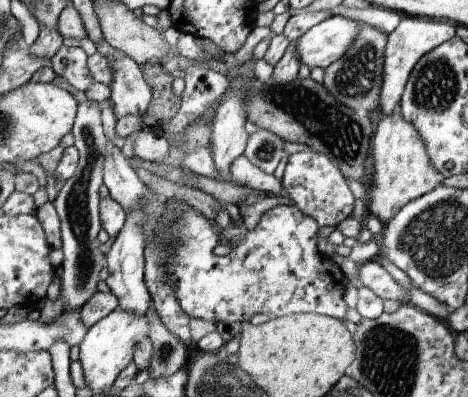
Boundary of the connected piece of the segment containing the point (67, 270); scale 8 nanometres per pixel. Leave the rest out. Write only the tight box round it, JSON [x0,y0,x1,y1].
[54,99,109,311]

